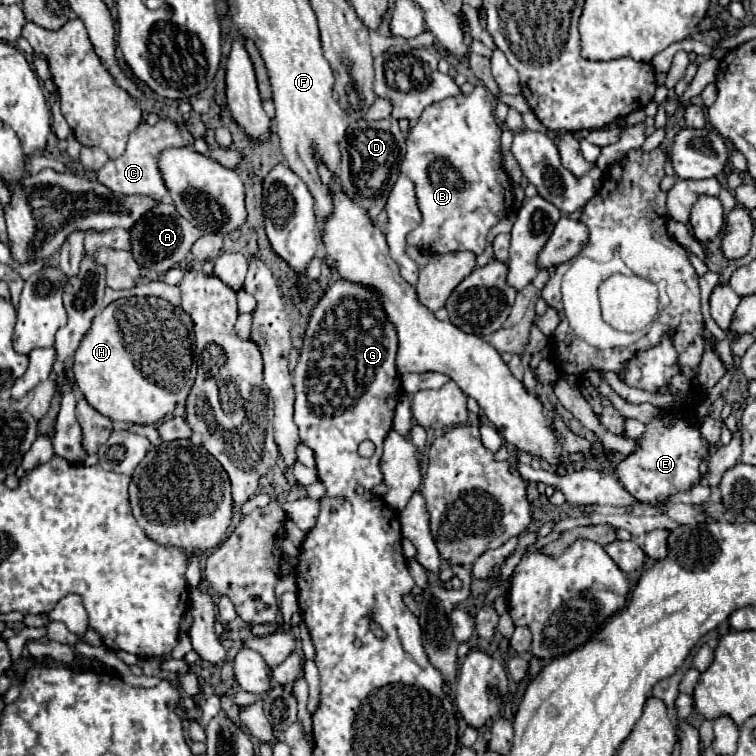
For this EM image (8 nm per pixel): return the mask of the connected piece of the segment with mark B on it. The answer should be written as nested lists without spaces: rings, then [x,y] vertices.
[[[484,85],[474,87],[470,95],[456,95],[442,103],[426,107],[418,123],[410,129],[406,139],[406,155],[402,171],[410,175],[416,185],[418,207],[422,211],[422,223],[408,233],[406,243],[418,247],[424,253],[448,253],[448,251],[474,251],[480,255],[488,247],[490,229],[512,207],[512,181],[504,171],[504,157],[500,151],[502,129],[494,115],[494,95]]]

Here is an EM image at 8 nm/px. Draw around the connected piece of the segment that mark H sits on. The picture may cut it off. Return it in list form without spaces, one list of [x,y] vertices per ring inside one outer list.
[[[128,297],[128,299],[118,299],[114,303],[110,303],[108,307],[104,307],[92,321],[90,331],[84,335],[84,339],[80,341],[78,351],[74,353],[74,377],[76,383],[82,391],[82,395],[86,397],[86,401],[100,411],[102,415],[110,417],[112,421],[120,421],[120,423],[138,423],[138,425],[154,425],[158,421],[162,421],[166,415],[170,415],[178,403],[186,401],[190,387],[194,385],[194,377],[196,377],[196,351],[194,351],[194,323],[190,319],[190,315],[182,309],[182,307],[174,307],[172,303],[160,299],[160,297]]]

